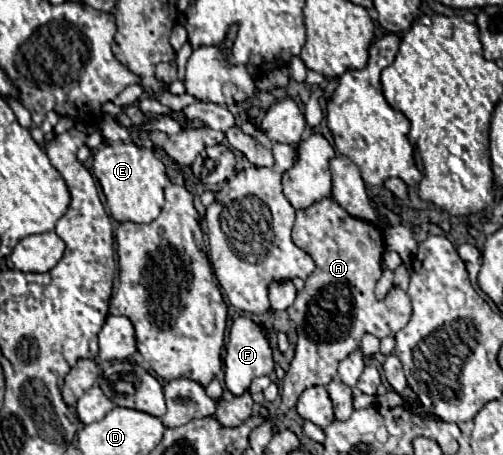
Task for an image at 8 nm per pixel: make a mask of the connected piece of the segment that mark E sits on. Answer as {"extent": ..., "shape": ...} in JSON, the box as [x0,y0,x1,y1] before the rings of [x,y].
{"extent":[93,142,169,222],"shape":[[[133,142],[105,144],[93,156],[93,174],[99,180],[111,216],[117,222],[153,222],[163,206],[163,190],[169,184],[165,164],[153,154],[153,149]]]}

